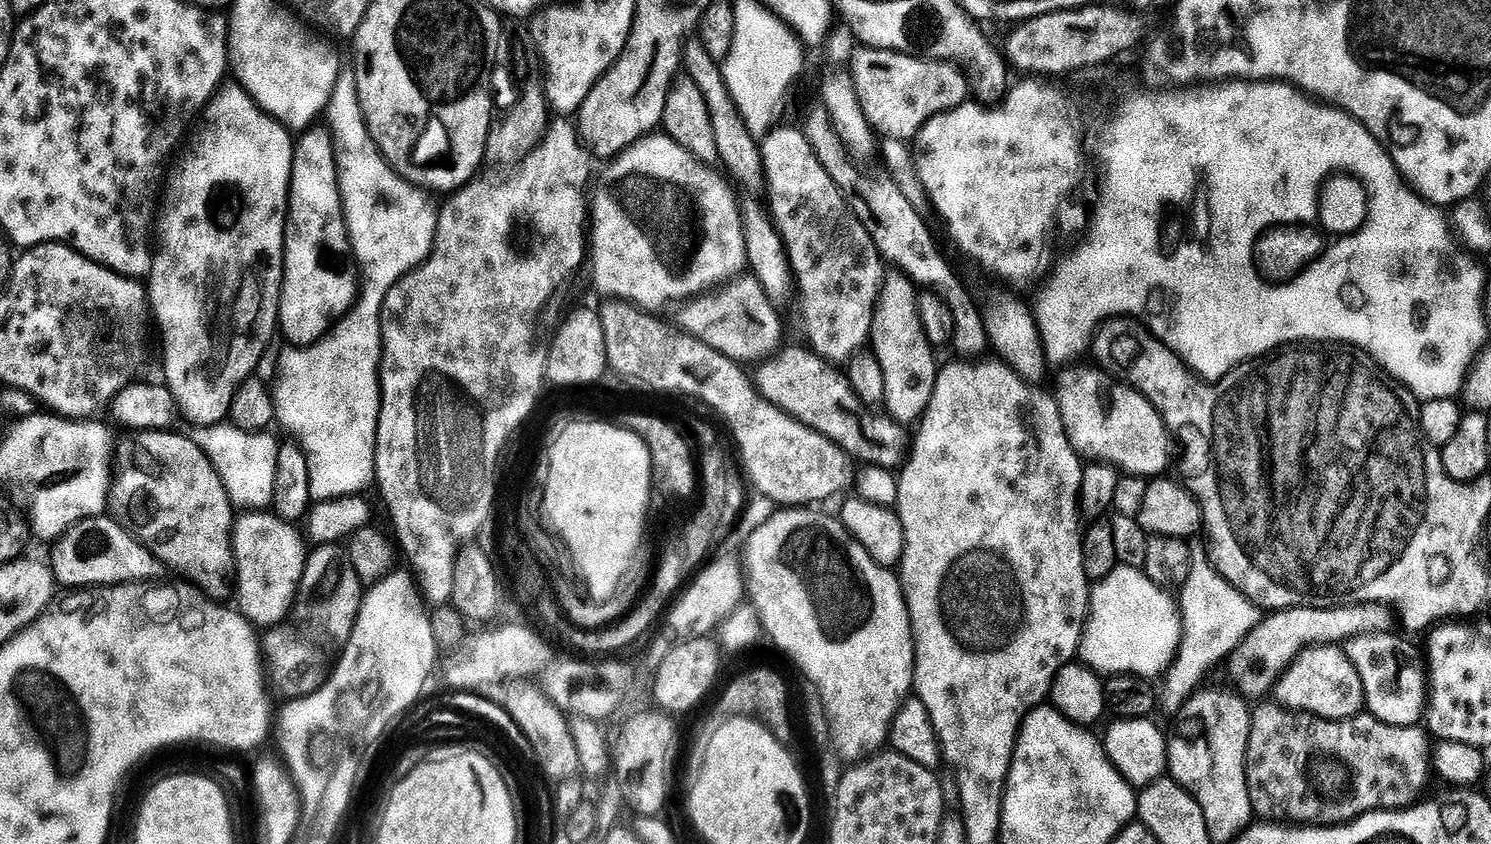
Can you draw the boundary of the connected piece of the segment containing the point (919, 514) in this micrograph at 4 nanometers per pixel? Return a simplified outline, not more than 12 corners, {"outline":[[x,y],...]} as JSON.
{"outline":[[948,364],[898,476],[914,692],[1008,774],[1077,659],[1059,399]]}

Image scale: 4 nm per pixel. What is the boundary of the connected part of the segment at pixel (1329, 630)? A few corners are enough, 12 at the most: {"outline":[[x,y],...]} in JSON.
{"outline":[[1285,608],[1226,660],[1264,696],[1305,648],[1389,627],[1381,609]]}

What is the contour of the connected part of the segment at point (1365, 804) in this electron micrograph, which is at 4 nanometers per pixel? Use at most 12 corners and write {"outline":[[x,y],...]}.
{"outline":[[1342,722],[1358,815],[1411,808],[1430,777],[1420,726]]}

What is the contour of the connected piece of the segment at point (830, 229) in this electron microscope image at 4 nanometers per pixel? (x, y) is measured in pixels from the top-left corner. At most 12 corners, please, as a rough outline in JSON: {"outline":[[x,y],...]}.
{"outline":[[799,127],[759,149],[821,360],[869,343],[885,261]]}

